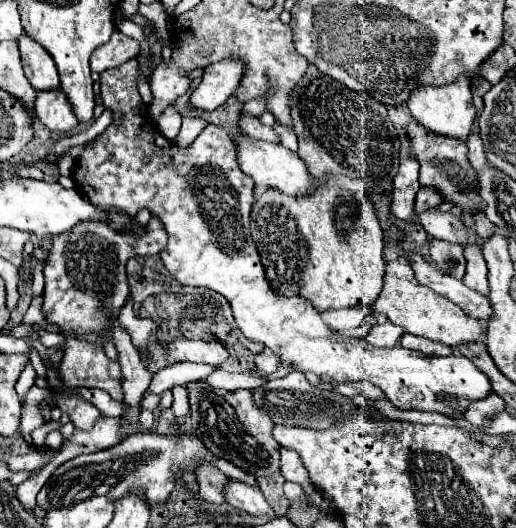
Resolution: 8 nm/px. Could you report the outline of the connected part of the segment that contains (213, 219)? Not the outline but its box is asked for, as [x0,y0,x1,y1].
[72,60,492,416]

